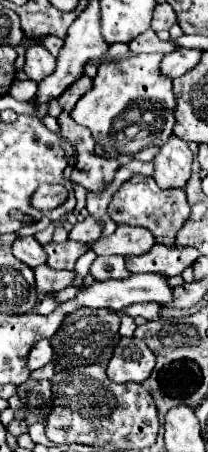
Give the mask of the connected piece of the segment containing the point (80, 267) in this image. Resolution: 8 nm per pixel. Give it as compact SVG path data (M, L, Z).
M88 250L88 252L76 262L76 268L74 268L76 278L74 278L72 286L82 286L82 284L84 284L84 278L86 278L86 274L90 272L90 264L92 264L94 258L96 258L96 254L94 254L92 250Z

